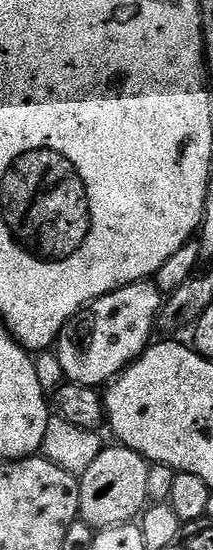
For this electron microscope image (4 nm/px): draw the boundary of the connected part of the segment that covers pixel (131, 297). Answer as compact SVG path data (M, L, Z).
M152 280L133 282L91 302L58 334L56 353L66 382L105 387L139 358L155 337L156 319L162 313L164 296Z

